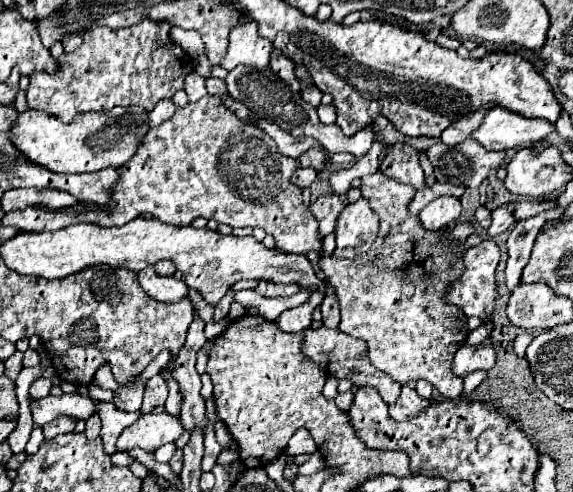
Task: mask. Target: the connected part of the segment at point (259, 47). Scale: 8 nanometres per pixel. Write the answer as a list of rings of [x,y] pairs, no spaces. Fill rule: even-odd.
[[[246,22],[236,26],[230,32],[230,44],[226,56],[222,58],[222,66],[226,70],[236,68],[238,64],[250,66],[254,70],[268,68],[272,44],[266,38],[260,38],[256,32],[256,22]]]

